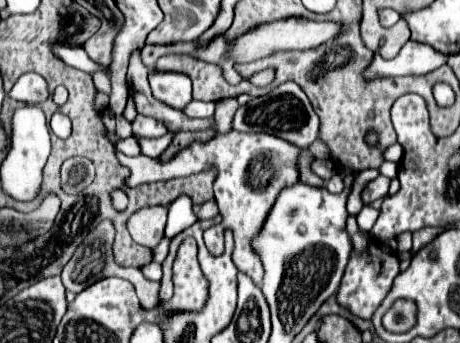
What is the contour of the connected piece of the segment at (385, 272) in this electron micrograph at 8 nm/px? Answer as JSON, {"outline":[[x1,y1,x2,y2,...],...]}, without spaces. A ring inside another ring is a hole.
{"outline":[[371,240,369,248,363,254,355,254,355,252,351,254,351,260,347,264,345,276,337,292,337,302,361,318,371,318,375,308,381,304,383,296,387,296,397,274,399,274,399,258,395,254,381,252,379,244]]}

